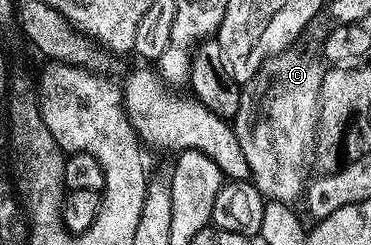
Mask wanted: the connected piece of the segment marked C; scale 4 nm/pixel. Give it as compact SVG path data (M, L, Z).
M288 48L266 58L257 72L241 86L241 104L233 119L237 140L249 164L250 181L262 192L267 202L295 204L304 197L309 173L307 165L315 158L315 140L319 137L319 93L325 73L323 55L318 49Z

